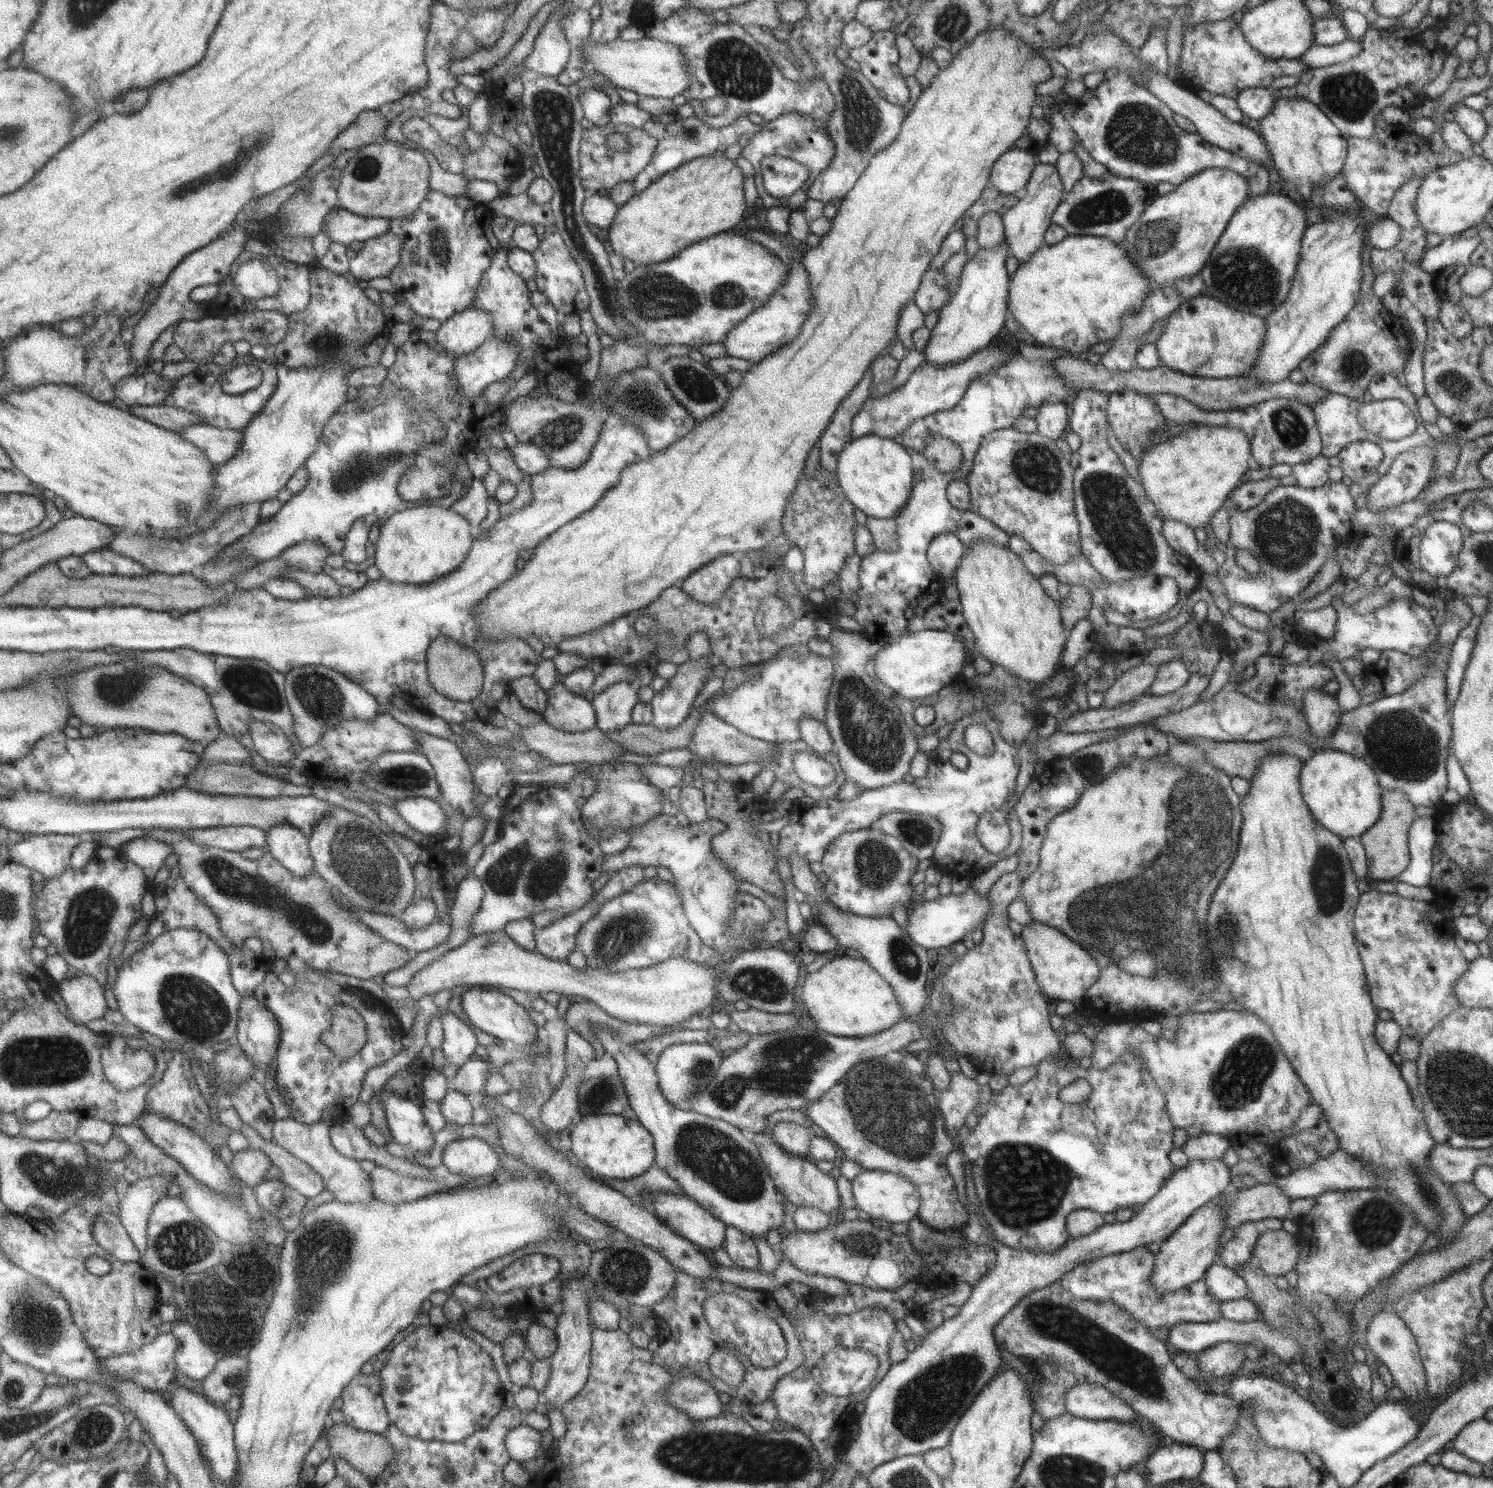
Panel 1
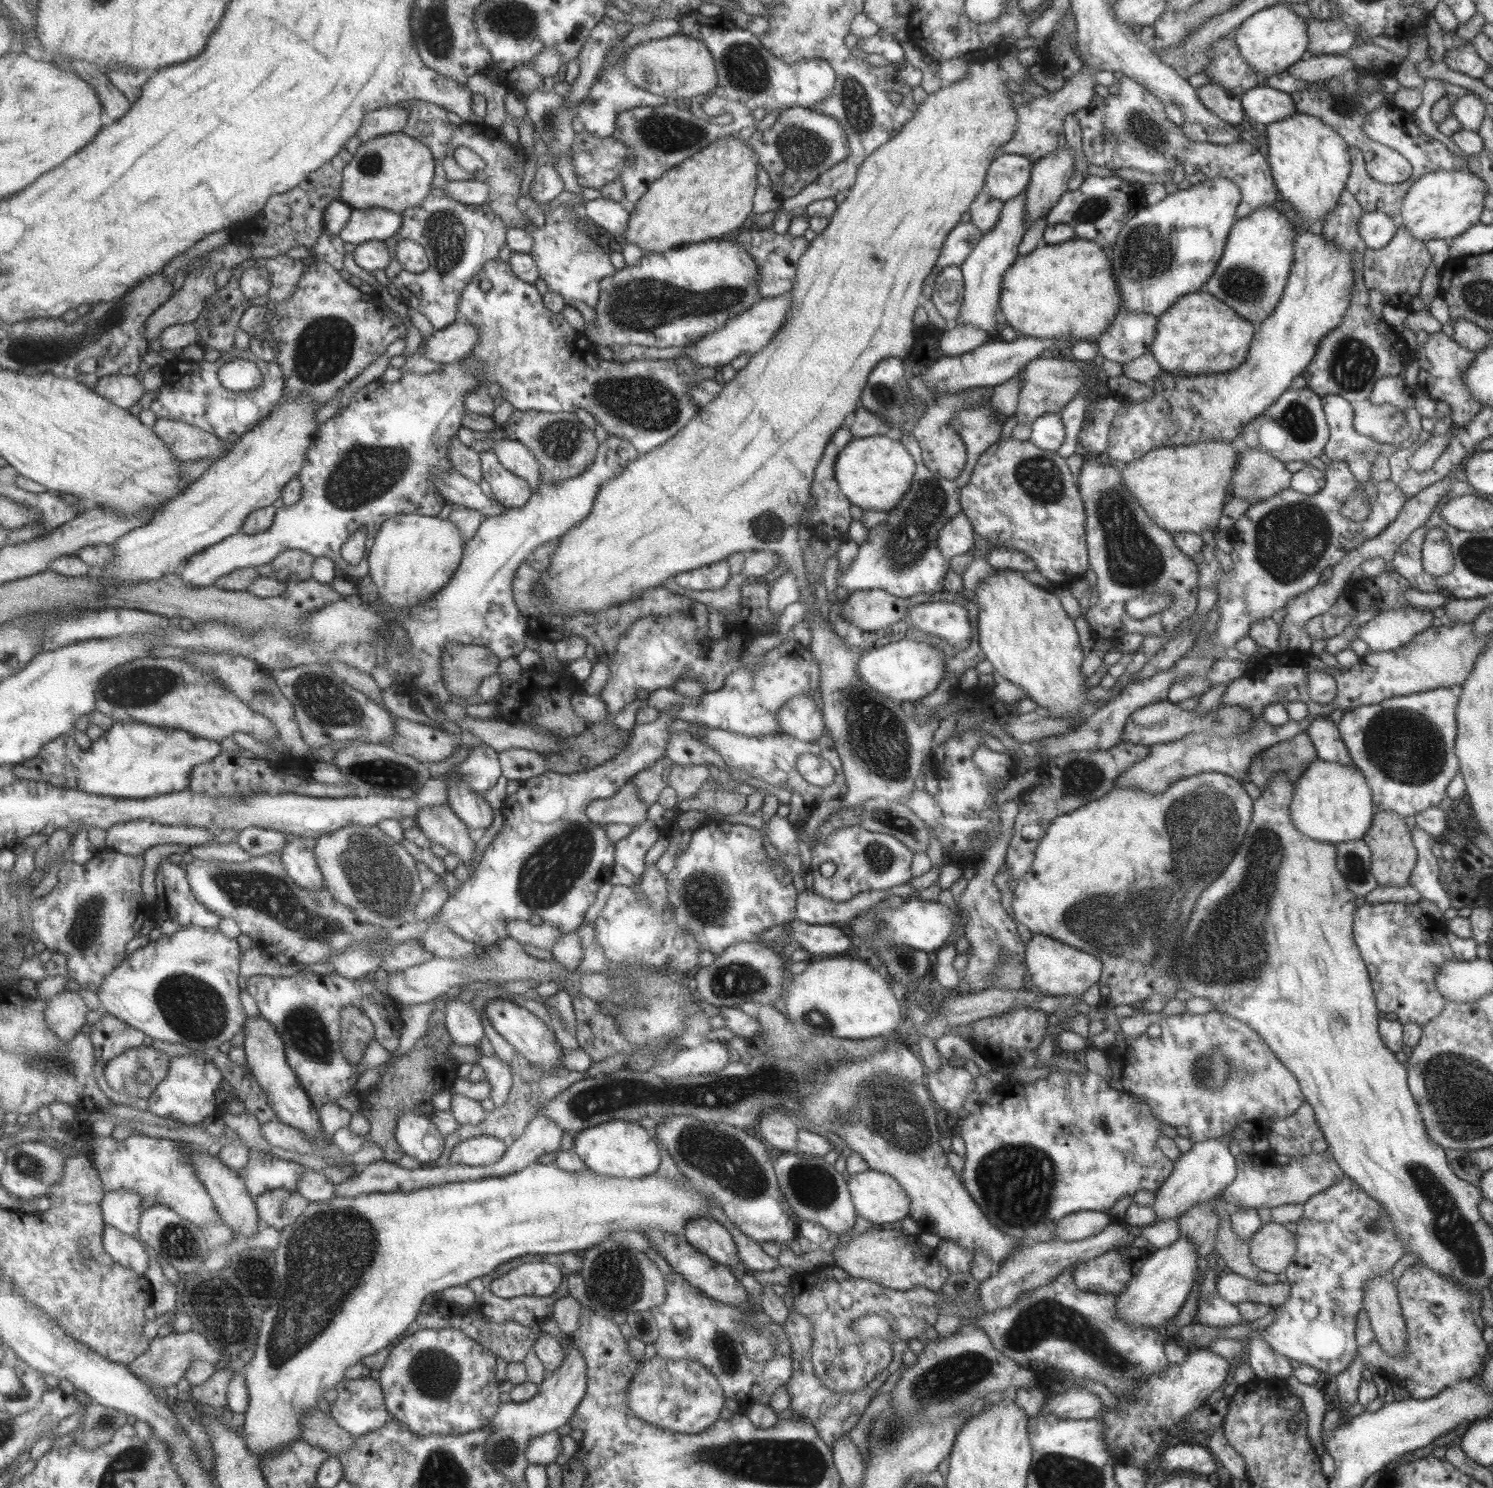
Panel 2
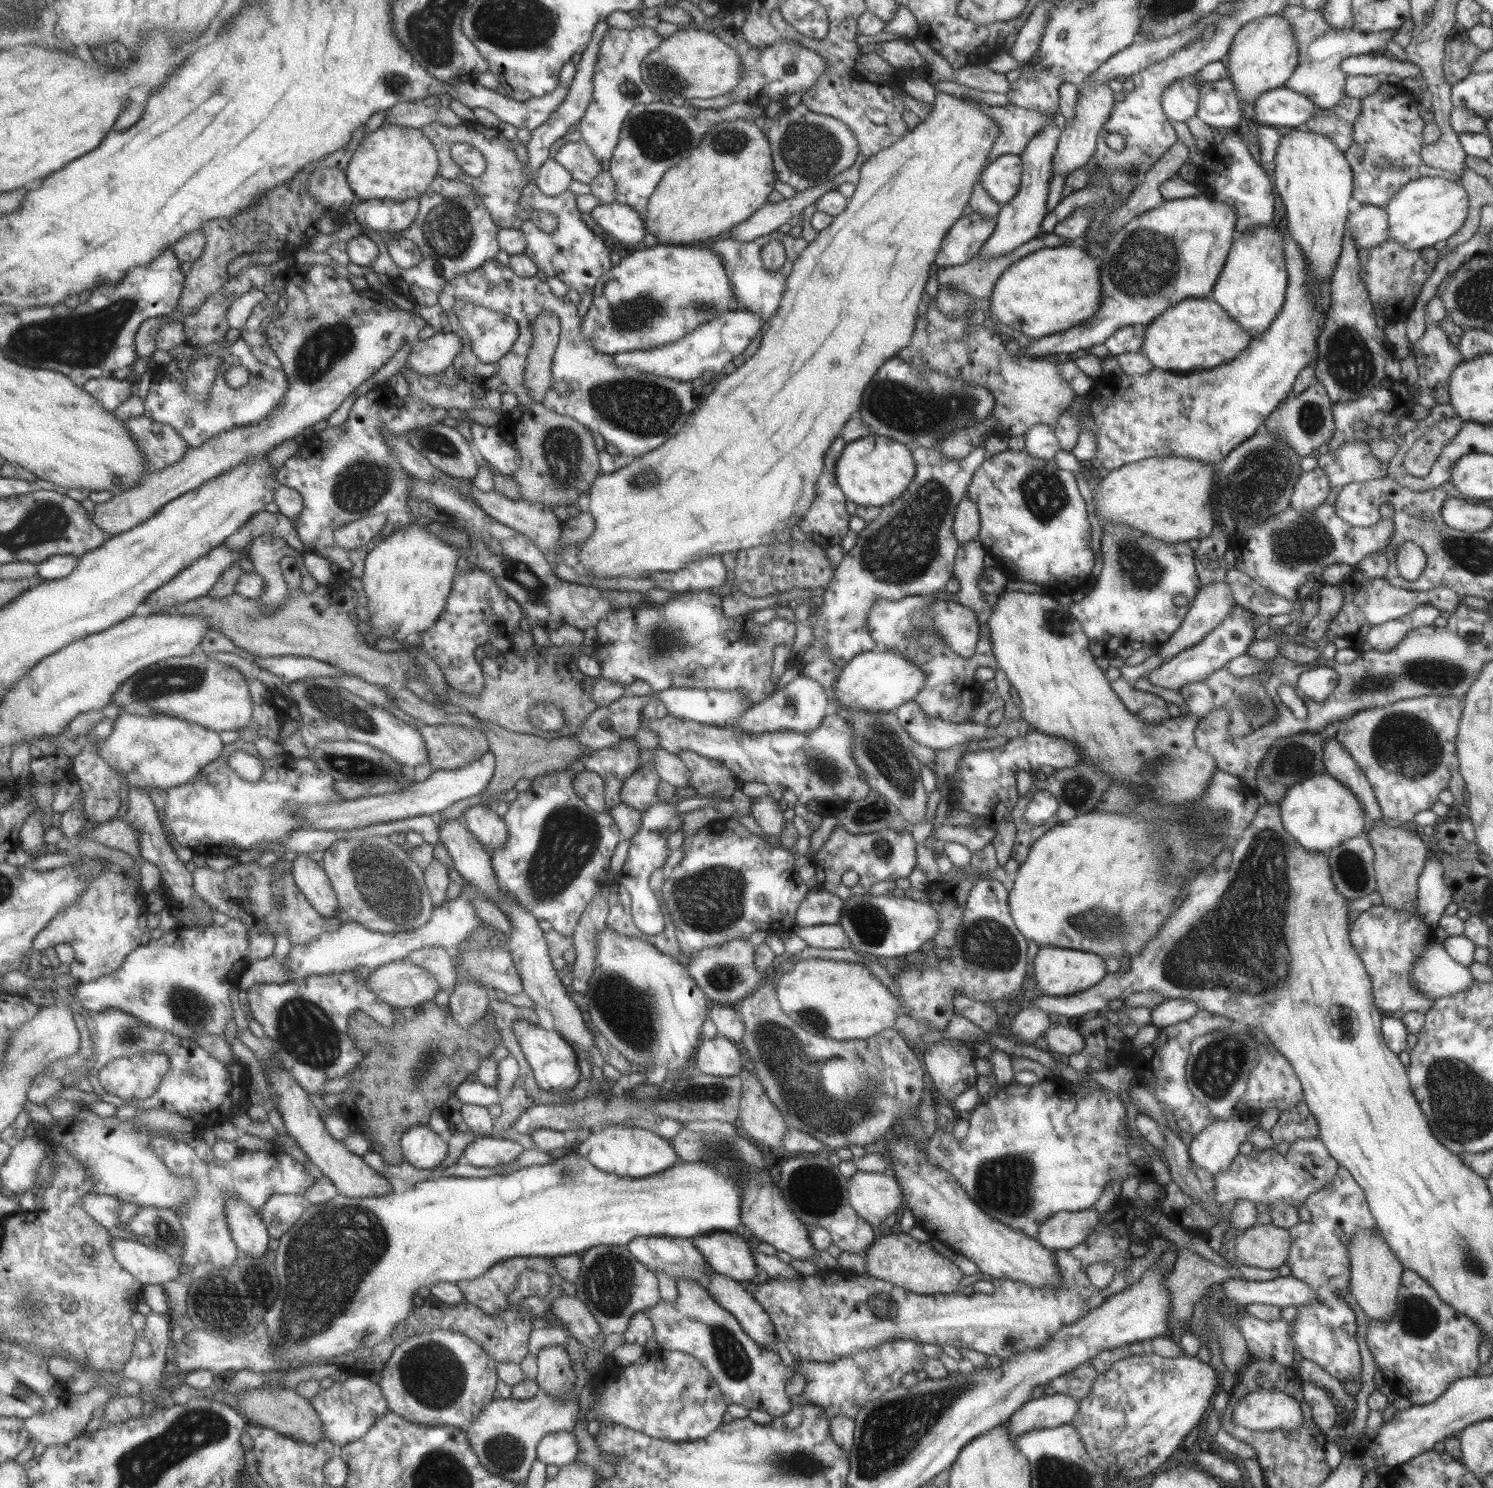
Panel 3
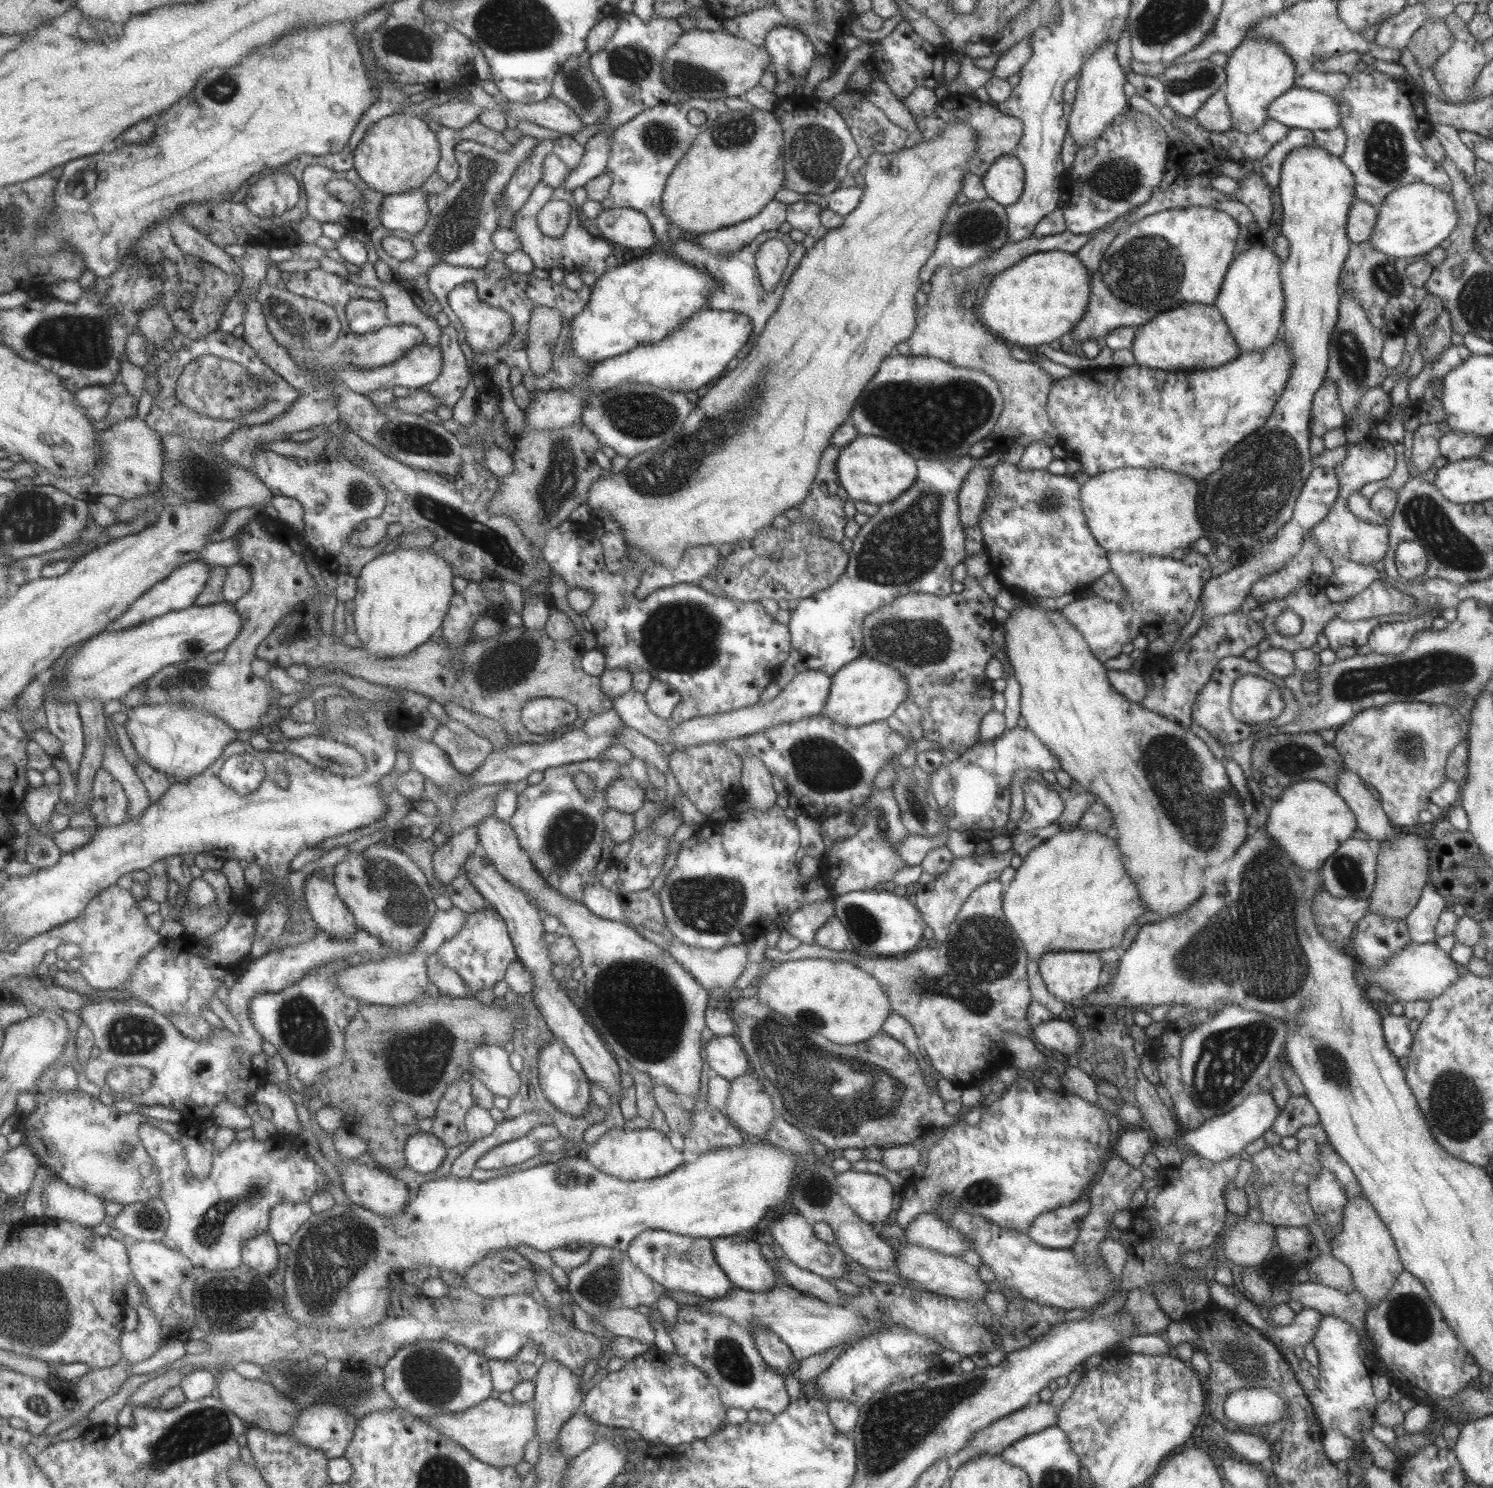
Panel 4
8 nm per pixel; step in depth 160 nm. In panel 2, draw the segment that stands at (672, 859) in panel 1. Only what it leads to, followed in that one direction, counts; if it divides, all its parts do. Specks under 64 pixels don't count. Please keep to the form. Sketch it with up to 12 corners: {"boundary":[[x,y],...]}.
{"boundary":[[725,820],[692,831],[667,875],[701,951],[796,920],[785,864]]}

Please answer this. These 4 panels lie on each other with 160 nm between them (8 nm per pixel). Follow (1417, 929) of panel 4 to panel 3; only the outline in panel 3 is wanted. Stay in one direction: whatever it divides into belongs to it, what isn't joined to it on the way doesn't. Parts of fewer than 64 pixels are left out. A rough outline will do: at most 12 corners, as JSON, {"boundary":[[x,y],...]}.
{"boundary":[[1431,853],[1417,877],[1415,912],[1435,928],[1451,897]]}

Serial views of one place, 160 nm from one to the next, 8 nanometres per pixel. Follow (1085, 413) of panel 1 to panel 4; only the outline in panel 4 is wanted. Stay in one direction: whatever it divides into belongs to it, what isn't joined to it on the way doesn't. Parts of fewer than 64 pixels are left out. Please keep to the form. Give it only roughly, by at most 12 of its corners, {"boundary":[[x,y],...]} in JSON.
{"boundary":[[1108,552],[1125,602],[1075,600],[1059,614],[1096,660],[1193,616],[1206,555]]}

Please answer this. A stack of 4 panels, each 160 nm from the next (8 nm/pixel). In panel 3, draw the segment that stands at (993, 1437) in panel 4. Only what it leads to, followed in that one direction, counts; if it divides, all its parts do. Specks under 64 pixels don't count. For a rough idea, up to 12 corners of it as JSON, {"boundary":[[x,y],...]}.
{"boundary":[[1054,1393],[1023,1403],[1005,1424],[1014,1436],[1069,1423],[1079,1401]]}

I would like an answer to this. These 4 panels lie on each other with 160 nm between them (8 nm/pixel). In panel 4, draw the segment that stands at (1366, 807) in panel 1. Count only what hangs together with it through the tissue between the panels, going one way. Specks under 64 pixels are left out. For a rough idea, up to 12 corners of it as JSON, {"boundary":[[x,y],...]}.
{"boundary":[[1318,780],[1286,786],[1263,827],[1293,866],[1319,871],[1356,818]]}

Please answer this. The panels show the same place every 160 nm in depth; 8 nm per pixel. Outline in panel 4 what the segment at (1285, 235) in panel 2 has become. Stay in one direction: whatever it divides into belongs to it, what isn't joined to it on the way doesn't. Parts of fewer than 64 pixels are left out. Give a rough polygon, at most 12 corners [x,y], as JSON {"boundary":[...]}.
{"boundary":[[1253,244],[1226,268],[1213,305],[1240,352],[1282,326],[1280,260]]}

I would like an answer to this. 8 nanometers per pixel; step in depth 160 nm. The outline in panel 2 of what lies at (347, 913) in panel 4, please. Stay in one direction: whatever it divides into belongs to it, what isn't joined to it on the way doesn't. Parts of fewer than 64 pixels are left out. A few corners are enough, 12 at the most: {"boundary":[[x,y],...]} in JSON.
{"boundary":[[295,836],[282,850],[282,861],[297,884],[325,888],[314,849]]}

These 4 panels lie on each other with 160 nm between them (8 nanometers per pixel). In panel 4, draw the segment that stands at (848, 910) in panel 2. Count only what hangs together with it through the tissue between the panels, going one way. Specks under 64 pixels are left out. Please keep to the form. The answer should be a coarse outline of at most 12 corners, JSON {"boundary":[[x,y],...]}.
{"boundary":[[832,899],[804,903],[783,923],[801,943],[834,916]]}

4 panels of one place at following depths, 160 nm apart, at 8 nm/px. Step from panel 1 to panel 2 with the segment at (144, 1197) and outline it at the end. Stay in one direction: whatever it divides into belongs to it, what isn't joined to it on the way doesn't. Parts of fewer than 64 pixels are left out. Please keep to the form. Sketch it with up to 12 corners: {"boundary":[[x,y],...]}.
{"boundary":[[107,1190],[101,1203],[105,1223],[139,1236],[141,1194]]}

